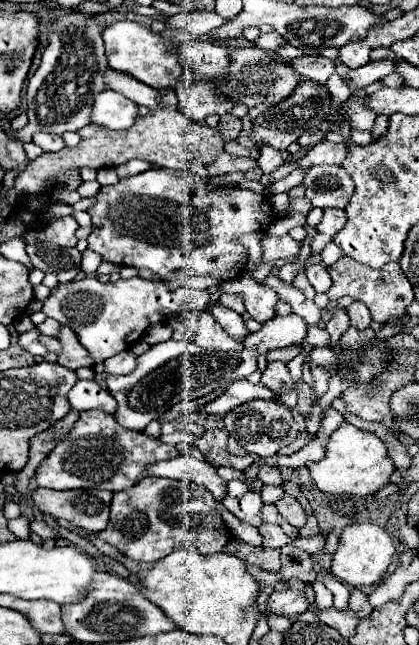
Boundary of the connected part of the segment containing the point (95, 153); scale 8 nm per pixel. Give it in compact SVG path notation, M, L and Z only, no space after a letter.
M162 90L160 100L164 104L164 110L154 110L136 120L136 124L130 130L108 130L104 126L86 126L78 134L82 136L82 142L76 148L64 148L54 154L42 154L36 160L30 162L30 166L16 178L14 188L22 194L38 194L56 178L62 170L72 168L104 168L104 166L118 166L132 158L140 158L152 164L158 164L162 168L172 170L190 170L196 176L212 178L220 174L230 172L246 173L257 167L257 161L245 156L233 156L224 150L224 140L220 138L220 132L216 128L208 128L206 124L196 124L180 110L176 110L176 92Z

